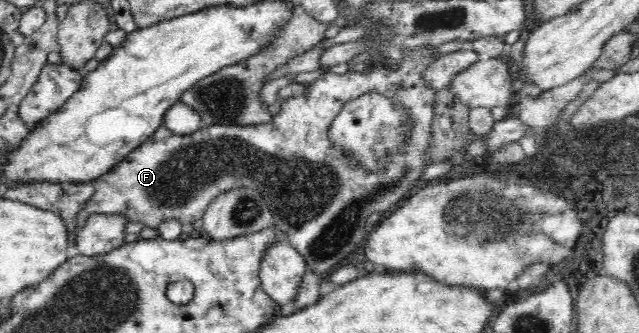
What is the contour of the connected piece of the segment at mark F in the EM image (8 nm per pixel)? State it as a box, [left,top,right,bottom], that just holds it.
[77,46,438,274]

